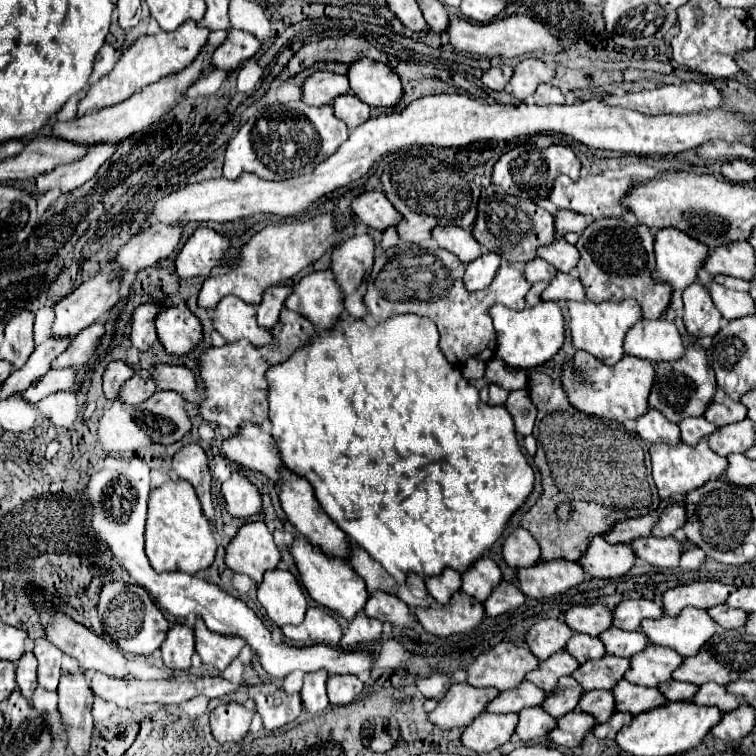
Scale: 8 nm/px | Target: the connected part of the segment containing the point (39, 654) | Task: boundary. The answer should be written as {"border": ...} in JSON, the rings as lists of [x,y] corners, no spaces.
{"border":[[[39,638],[39,640],[35,640],[33,654],[39,660],[39,668],[37,668],[39,686],[43,686],[45,690],[55,690],[59,684],[59,676],[61,676],[63,652],[57,646],[49,644],[47,640]]]}

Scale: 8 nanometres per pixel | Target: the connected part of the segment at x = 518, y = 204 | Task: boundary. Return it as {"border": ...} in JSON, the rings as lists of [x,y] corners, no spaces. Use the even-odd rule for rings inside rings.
{"border":[[[495,184],[483,188],[477,206],[477,220],[471,230],[473,238],[481,244],[483,250],[499,252],[501,258],[511,262],[529,262],[537,256],[537,248],[541,244],[553,242],[553,232],[553,216],[547,210],[539,208],[535,202],[507,194]]]}

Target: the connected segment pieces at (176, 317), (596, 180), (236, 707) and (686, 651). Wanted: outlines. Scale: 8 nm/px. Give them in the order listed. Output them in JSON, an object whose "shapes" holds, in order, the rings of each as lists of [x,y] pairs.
{"shapes":[[[[165,306],[157,314],[155,324],[159,342],[169,354],[175,356],[189,352],[203,338],[201,322],[189,308],[179,310],[177,306]]],[[[559,176],[555,178],[555,184],[549,192],[549,200],[557,206],[557,208],[567,208],[591,218],[619,218],[623,216],[627,210],[621,208],[619,200],[621,196],[625,196],[625,192],[629,192],[629,188],[633,186],[633,180],[629,178],[621,178],[621,180],[609,180],[605,176],[587,176],[587,178],[579,178],[579,180],[571,180],[569,176]]],[[[227,702],[219,704],[211,712],[211,732],[217,742],[241,742],[249,732],[253,712],[243,704]]],[[[683,608],[681,614],[673,618],[645,618],[641,622],[641,632],[649,638],[649,642],[669,646],[685,658],[697,654],[701,644],[717,632],[717,624],[713,624],[705,610]]]]}

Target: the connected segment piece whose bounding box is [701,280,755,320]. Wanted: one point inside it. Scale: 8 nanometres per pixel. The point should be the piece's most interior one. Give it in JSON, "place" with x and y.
{"place":[731,303]}

